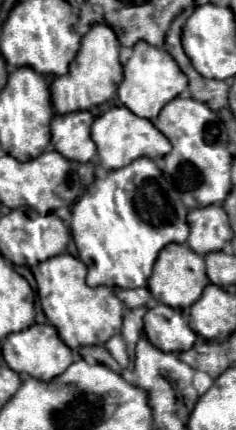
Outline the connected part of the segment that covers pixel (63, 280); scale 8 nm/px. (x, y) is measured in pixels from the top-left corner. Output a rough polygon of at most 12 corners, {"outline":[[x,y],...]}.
{"outline":[[66,252],[33,269],[48,322],[70,348],[120,330],[122,300],[90,288]]}

